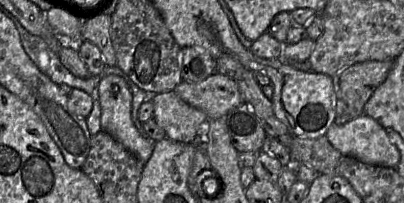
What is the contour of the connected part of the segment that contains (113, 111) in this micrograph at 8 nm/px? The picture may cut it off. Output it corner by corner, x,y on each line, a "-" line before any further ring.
117,75
103,77
97,86
97,91
93,98
99,100
101,106
101,128
113,136
127,150
133,153
143,164
151,157
155,142
148,137
143,137
136,128
132,119
132,92
124,80

